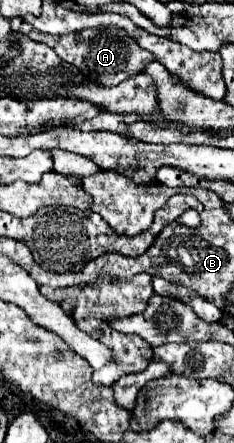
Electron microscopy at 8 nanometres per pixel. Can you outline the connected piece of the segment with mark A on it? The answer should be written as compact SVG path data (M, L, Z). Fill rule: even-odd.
M21 22L19 32L23 32L25 36L29 36L35 42L43 42L43 44L51 46L65 62L77 66L87 78L91 78L93 82L103 84L103 86L115 86L115 84L123 82L125 78L139 74L143 70L143 66L149 60L153 60L151 52L143 50L131 36L127 36L123 30L119 30L115 26L87 28L81 32L67 34L67 36L49 36L39 30L33 30L33 26L29 26L27 22Z

